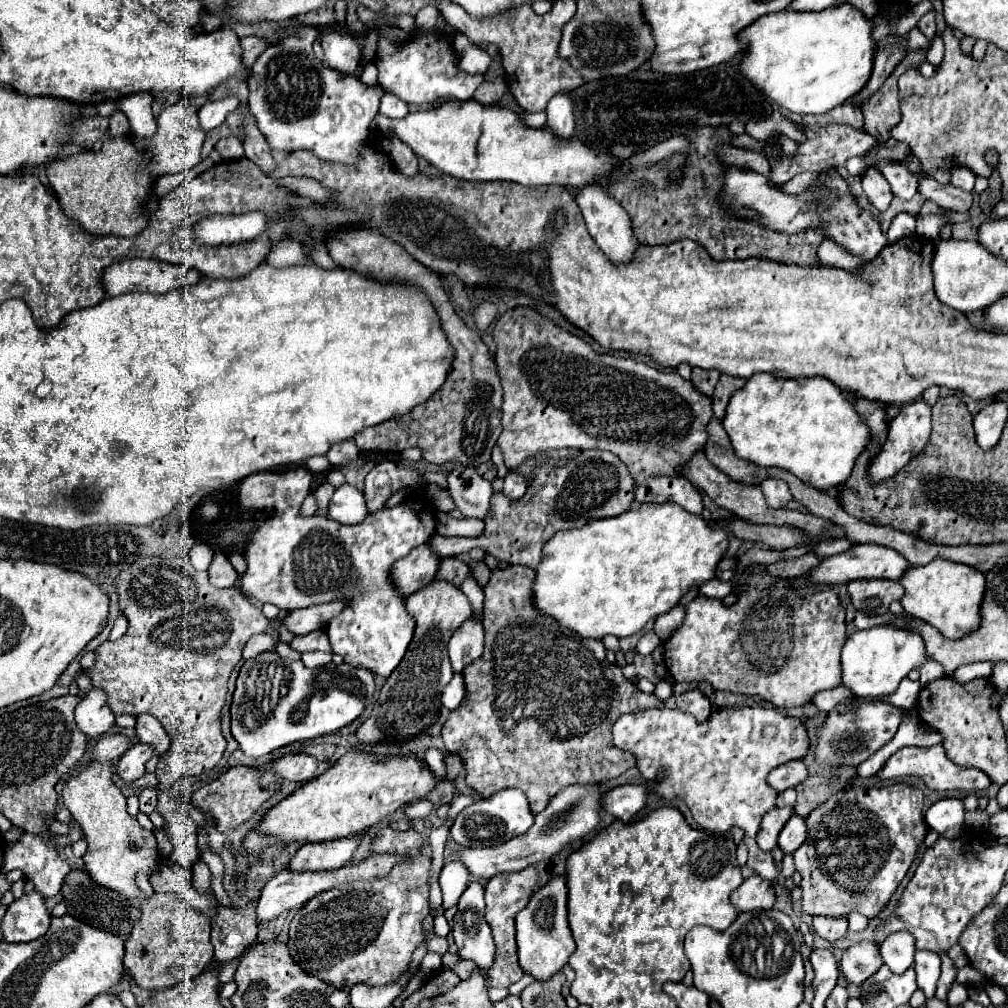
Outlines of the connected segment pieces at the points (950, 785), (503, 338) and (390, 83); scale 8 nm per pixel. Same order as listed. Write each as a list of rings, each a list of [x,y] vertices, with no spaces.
[[[942,745],[932,747],[902,747],[898,749],[884,765],[884,769],[878,773],[880,779],[896,779],[904,775],[916,775],[920,777],[930,789],[964,789],[964,791],[984,791],[992,783],[986,773],[982,773],[976,767],[962,767],[956,765],[952,759],[946,757],[946,751]]]
[[[524,307],[508,309],[496,321],[494,341],[498,345],[498,375],[504,387],[502,435],[498,445],[506,467],[516,469],[534,455],[544,455],[550,449],[604,449],[626,463],[636,483],[644,483],[654,475],[682,477],[678,467],[682,467],[694,451],[704,451],[706,425],[714,417],[712,399],[702,395],[678,373],[664,373],[630,357],[600,355],[584,339],[560,329],[534,309]]]
[[[420,31],[412,41],[394,47],[386,39],[378,43],[378,83],[384,91],[394,93],[406,103],[434,103],[438,99],[470,99],[478,85],[484,81],[482,75],[468,75],[458,71],[452,45],[446,37],[436,31]]]

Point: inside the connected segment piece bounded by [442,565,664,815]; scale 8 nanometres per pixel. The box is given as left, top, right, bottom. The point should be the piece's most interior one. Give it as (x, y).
(522, 724)

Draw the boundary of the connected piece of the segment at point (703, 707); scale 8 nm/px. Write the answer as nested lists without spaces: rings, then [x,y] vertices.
[[[692,689],[682,695],[672,695],[670,699],[666,699],[666,707],[680,707],[682,711],[692,713],[700,723],[706,721],[712,711],[708,697],[700,689]]]

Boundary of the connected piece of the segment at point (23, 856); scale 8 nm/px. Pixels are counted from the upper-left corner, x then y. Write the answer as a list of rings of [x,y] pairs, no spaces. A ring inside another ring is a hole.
[[[70,829],[70,835],[68,837],[52,835],[50,841],[46,843],[38,835],[26,833],[14,847],[8,847],[8,851],[4,855],[4,867],[2,867],[2,871],[6,873],[6,871],[12,871],[12,869],[20,869],[26,879],[34,881],[38,893],[42,893],[44,897],[52,897],[52,895],[56,895],[60,891],[64,877],[70,873],[70,865],[66,863],[66,859],[62,859],[58,855],[58,843],[62,843],[66,847],[66,845],[72,845],[74,841],[78,841],[80,837],[82,835],[80,835],[78,829]]]

